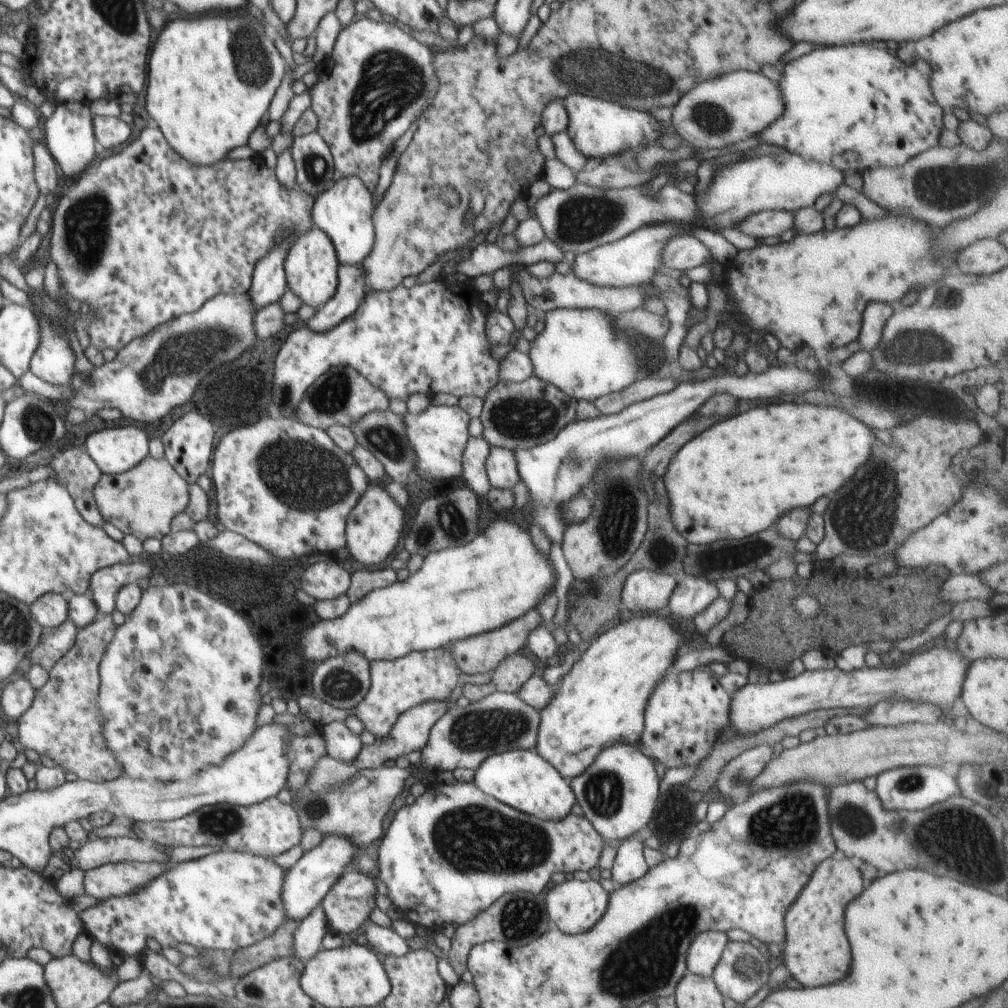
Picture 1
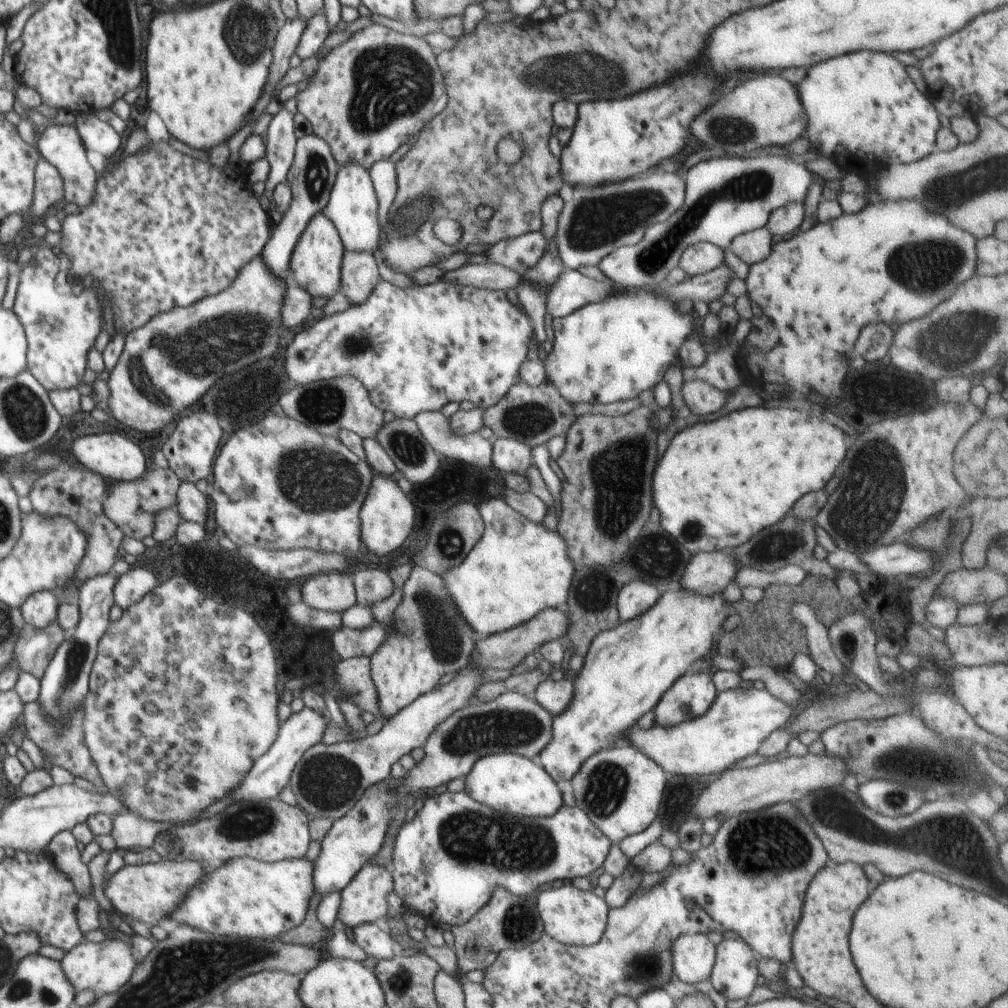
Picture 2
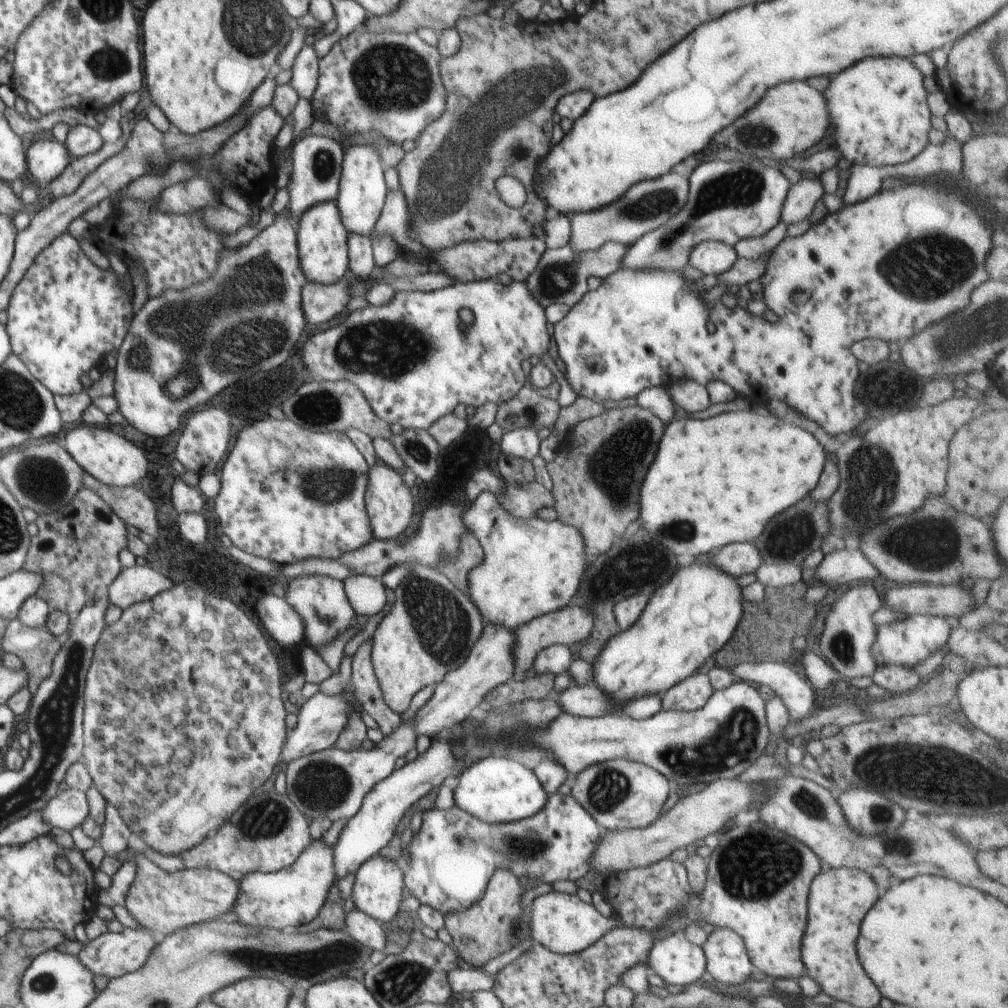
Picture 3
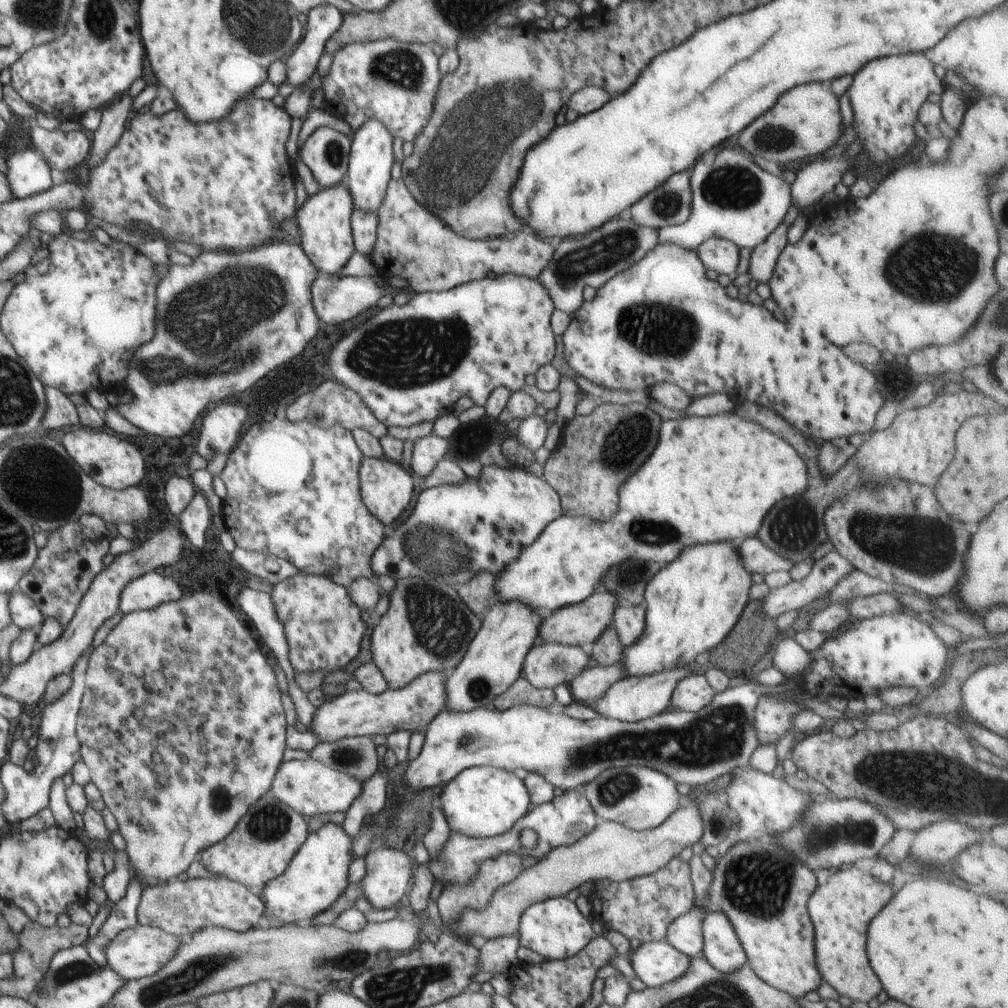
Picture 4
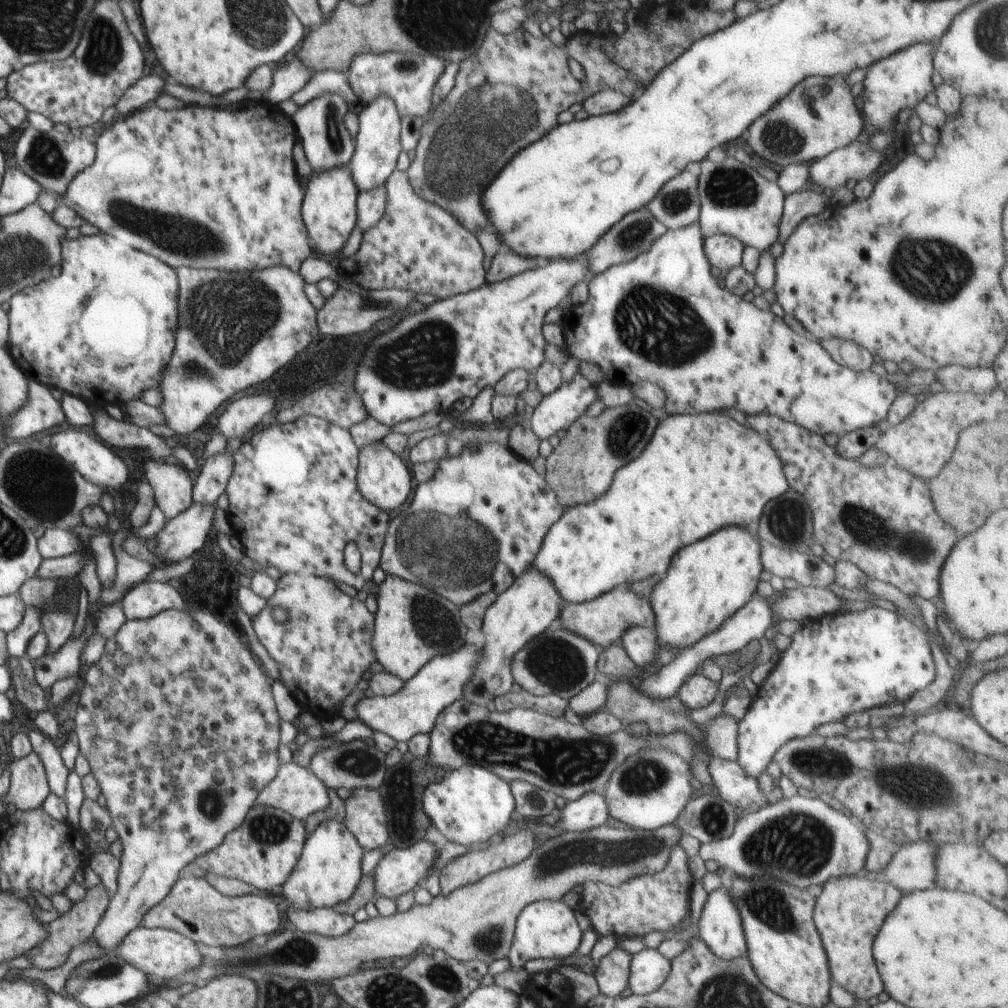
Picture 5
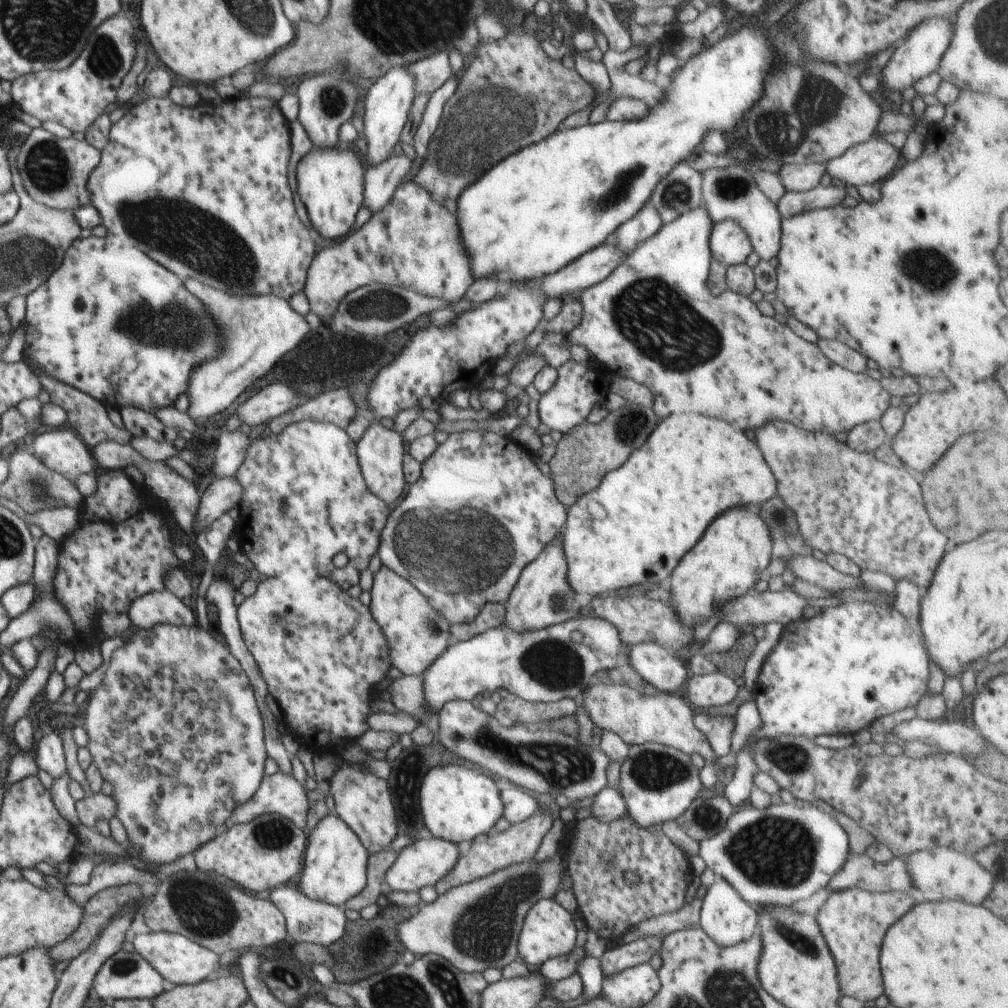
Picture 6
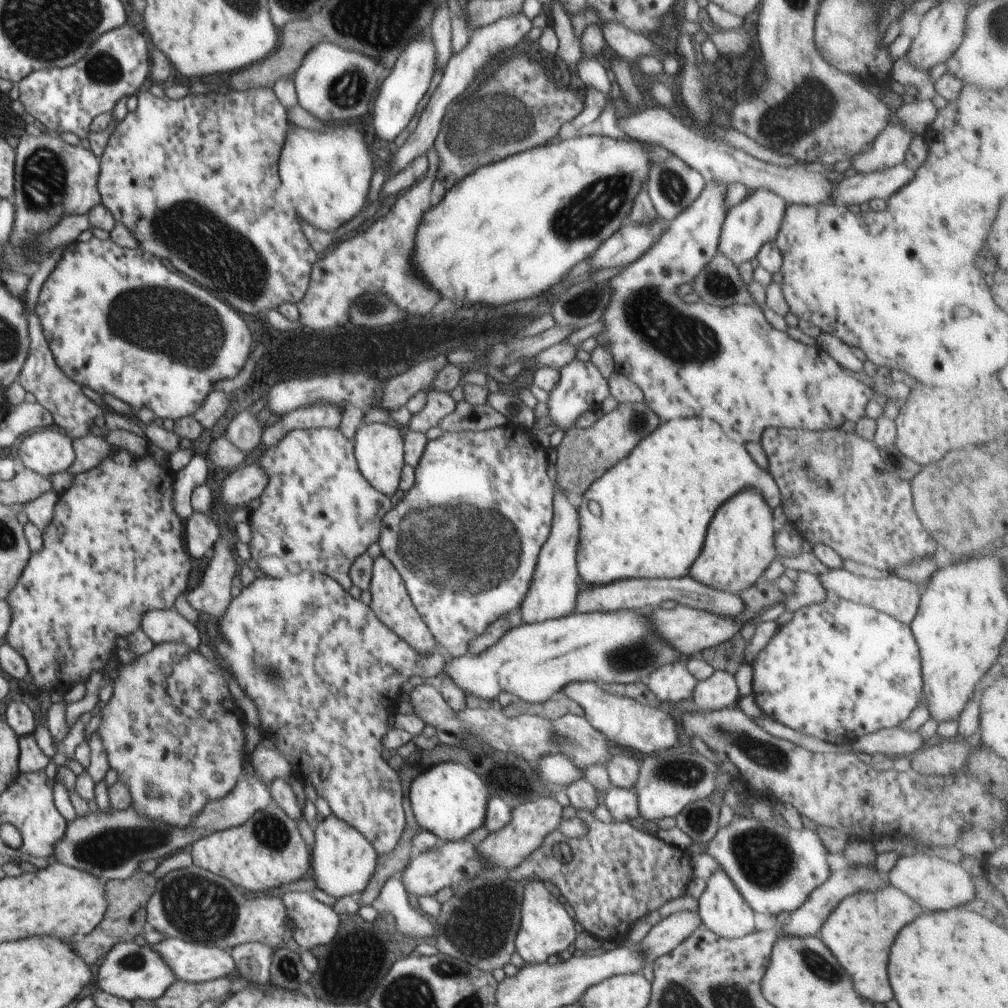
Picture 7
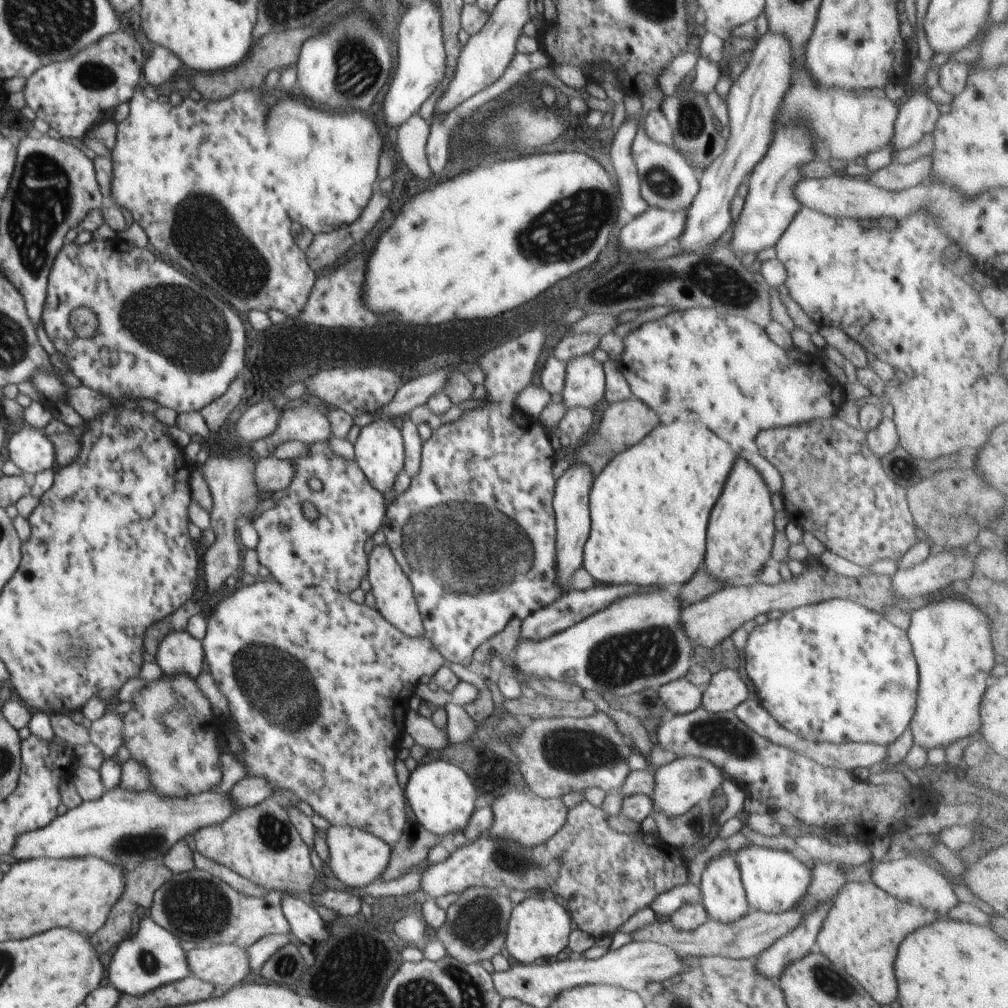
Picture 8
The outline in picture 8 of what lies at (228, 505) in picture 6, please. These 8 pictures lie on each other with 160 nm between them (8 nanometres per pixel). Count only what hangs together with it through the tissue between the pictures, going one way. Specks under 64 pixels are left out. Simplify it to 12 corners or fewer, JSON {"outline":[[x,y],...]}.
{"outline":[[259,457],[254,482],[267,495],[288,488],[294,464]]}

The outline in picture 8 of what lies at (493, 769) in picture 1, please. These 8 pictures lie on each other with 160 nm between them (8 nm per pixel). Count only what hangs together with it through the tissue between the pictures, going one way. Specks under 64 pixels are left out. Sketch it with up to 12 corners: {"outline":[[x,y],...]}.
{"outline":[[444,760],[411,772],[405,800],[421,827],[464,832],[476,786]]}

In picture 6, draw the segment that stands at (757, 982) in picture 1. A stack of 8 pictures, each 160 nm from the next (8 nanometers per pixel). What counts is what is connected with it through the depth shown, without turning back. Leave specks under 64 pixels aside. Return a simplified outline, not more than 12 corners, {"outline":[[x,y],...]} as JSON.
{"outline":[[725,879],[702,900],[698,926],[720,947],[758,933],[759,914]]}

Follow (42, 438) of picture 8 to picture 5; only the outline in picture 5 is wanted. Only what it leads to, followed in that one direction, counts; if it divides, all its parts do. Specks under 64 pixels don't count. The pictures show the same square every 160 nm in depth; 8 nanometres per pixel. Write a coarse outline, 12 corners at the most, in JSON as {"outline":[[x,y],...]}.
{"outline":[[55,430],[54,454],[88,482],[118,490],[122,458],[88,432]]}

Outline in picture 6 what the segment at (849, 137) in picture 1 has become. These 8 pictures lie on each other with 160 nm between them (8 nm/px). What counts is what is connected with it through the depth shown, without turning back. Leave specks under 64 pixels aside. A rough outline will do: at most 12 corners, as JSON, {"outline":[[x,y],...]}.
{"outline":[[924,20],[896,47],[884,84],[902,92],[937,71],[953,21]]}

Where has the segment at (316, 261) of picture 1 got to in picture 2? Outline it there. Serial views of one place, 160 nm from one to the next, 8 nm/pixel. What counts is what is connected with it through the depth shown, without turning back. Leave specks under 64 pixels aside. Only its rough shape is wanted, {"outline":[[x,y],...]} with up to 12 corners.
{"outline":[[315,214],[289,270],[312,297],[342,288],[345,248],[334,223]]}

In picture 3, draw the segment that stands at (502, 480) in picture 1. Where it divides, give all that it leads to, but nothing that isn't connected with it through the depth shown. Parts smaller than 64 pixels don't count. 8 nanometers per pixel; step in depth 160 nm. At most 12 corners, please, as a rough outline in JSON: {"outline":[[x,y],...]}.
{"outline":[[535,428],[506,431],[501,452],[531,461],[542,435]]}

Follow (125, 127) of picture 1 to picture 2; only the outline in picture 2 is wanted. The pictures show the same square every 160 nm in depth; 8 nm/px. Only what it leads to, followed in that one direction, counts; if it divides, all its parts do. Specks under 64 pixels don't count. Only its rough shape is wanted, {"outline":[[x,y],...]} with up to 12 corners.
{"outline":[[96,112],[77,113],[84,148],[104,158],[122,146],[120,135]]}

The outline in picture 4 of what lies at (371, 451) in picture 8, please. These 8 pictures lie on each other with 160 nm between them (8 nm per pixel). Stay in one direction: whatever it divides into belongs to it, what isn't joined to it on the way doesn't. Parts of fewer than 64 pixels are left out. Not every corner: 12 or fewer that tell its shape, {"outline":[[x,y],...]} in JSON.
{"outline":[[386,456],[363,457],[362,502],[386,526],[408,508],[414,480]]}

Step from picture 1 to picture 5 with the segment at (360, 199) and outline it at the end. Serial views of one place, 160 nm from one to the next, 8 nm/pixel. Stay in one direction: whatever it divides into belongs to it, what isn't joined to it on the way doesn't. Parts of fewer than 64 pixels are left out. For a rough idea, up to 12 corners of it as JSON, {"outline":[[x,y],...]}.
{"outline":[[384,94],[358,118],[348,166],[357,189],[385,184],[401,151],[401,116]]}

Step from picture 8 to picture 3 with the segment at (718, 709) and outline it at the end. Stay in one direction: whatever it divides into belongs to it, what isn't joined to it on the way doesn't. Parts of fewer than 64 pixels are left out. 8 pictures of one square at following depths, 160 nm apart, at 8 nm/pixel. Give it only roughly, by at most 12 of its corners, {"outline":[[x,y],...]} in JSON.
{"outline":[[696,672],[661,694],[662,709],[695,711],[713,691]]}

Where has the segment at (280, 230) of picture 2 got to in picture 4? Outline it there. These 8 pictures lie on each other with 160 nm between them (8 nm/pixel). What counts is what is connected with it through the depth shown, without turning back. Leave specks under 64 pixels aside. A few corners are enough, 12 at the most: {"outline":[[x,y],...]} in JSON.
{"outline":[[319,127],[297,155],[320,188],[344,182],[351,139]]}

